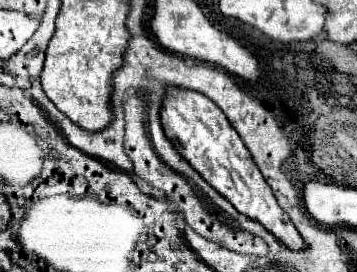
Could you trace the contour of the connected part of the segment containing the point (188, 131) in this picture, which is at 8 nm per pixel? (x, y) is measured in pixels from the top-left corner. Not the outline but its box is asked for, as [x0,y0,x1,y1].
[160,87,304,249]

